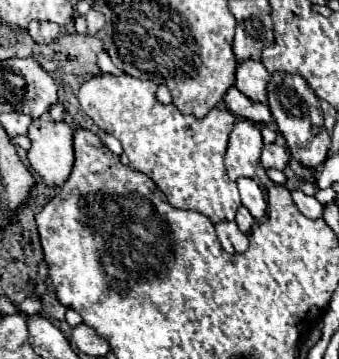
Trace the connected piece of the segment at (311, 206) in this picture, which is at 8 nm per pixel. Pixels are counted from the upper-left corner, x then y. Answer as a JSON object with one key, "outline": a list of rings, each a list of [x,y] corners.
{"outline":[[[293,190],[291,196],[293,196],[293,202],[297,204],[297,208],[299,208],[307,218],[317,218],[317,216],[321,216],[323,206],[321,206],[313,196],[303,194],[301,190]]]}

